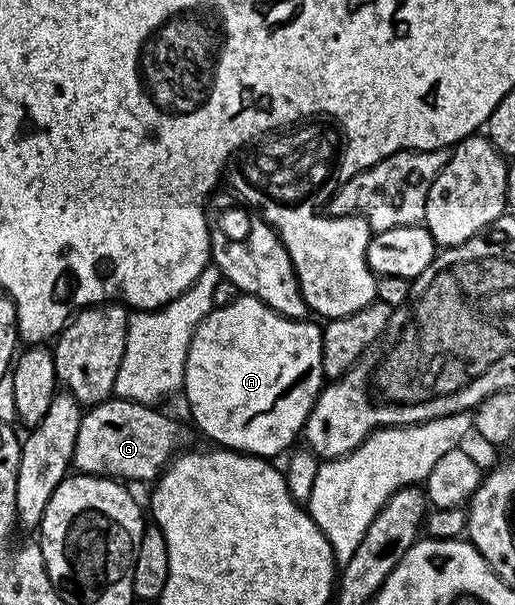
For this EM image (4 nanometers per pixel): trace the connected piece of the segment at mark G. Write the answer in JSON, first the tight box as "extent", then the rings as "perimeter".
{"extent":[73,396,178,483],"perimeter":[[[117,396],[91,406],[80,420],[80,432],[76,436],[73,469],[79,474],[96,474],[130,482],[153,483],[170,465],[178,446],[178,426],[166,414],[161,414],[153,405],[131,402]]]}

